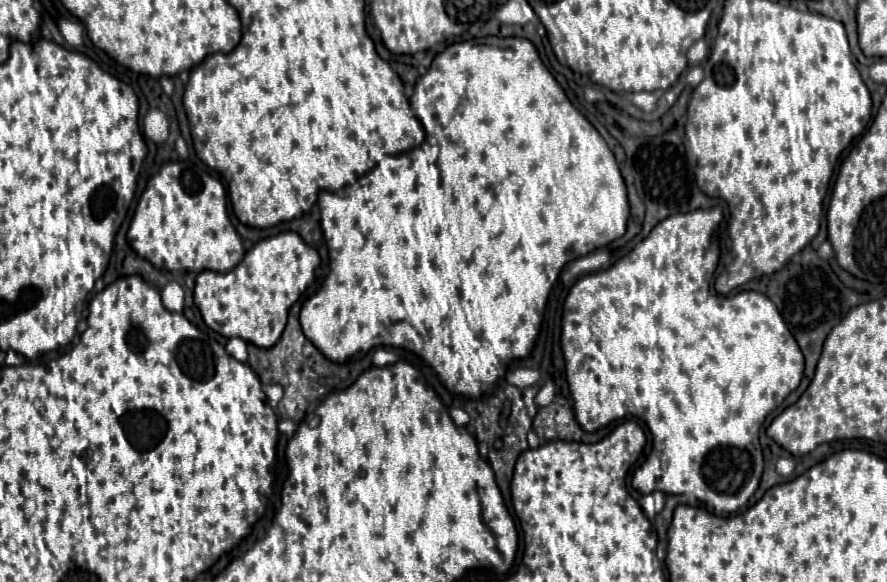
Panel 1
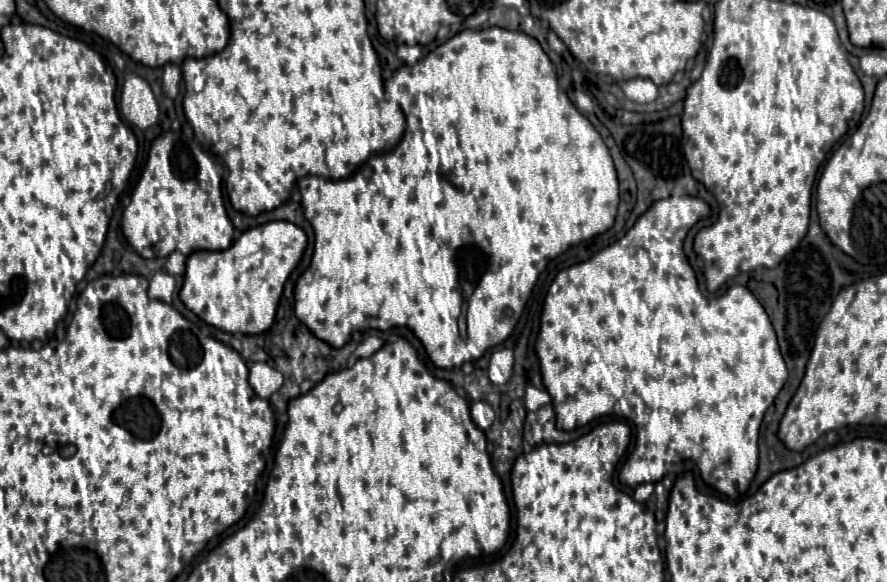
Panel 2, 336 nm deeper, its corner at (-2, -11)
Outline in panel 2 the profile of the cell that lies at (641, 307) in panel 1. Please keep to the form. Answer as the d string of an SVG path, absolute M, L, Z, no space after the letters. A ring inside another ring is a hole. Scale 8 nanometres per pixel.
M668 197L662 201L656 201L636 223L634 227L614 245L602 249L594 257L590 257L584 263L578 263L574 267L568 267L560 271L550 285L544 301L544 321L540 321L540 333L536 341L536 353L540 359L540 371L544 385L552 397L554 411L556 411L556 425L558 429L572 431L576 427L584 427L594 419L600 419L604 415L622 417L628 419L630 425L636 429L636 453L630 453L626 465L620 469L620 483L628 487L638 487L642 483L658 483L664 479L674 467L680 471L692 471L698 473L700 479L716 489L718 493L726 495L728 499L736 501L740 499L746 489L750 487L756 471L758 471L758 433L764 419L766 409L774 403L776 395L784 387L788 379L786 363L780 355L780 347L776 341L776 333L772 331L772 323L764 311L764 307L758 303L758 299L742 285L730 287L720 299L706 299L696 283L696 275L684 255L684 237L686 233L700 221L710 217L710 207L698 199L698 197Z

